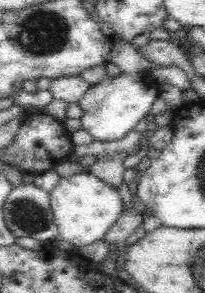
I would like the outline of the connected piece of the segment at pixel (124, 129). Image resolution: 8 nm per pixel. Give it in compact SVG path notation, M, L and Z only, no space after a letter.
M141 70L130 73L120 73L116 77L105 77L100 83L89 86L83 98L79 101L80 107L83 110L81 126L83 130L88 131L92 135L93 141L108 142L123 139L131 132L136 125L148 116L154 102L160 97L159 82L151 77L147 70Z

